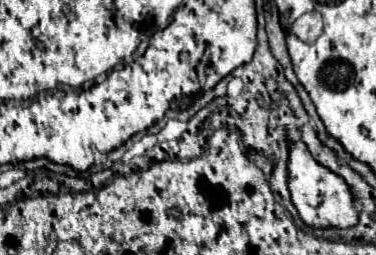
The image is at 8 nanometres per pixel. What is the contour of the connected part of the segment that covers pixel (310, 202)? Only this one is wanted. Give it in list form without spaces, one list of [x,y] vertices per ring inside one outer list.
[[[295,142],[289,148],[289,192],[291,192],[291,200],[295,204],[295,208],[299,210],[299,216],[305,224],[309,226],[317,226],[317,228],[327,228],[327,226],[335,226],[335,228],[349,228],[353,224],[357,224],[357,210],[353,194],[349,192],[347,184],[343,182],[343,178],[339,178],[337,174],[333,174],[331,170],[319,166],[307,146],[303,142]]]

